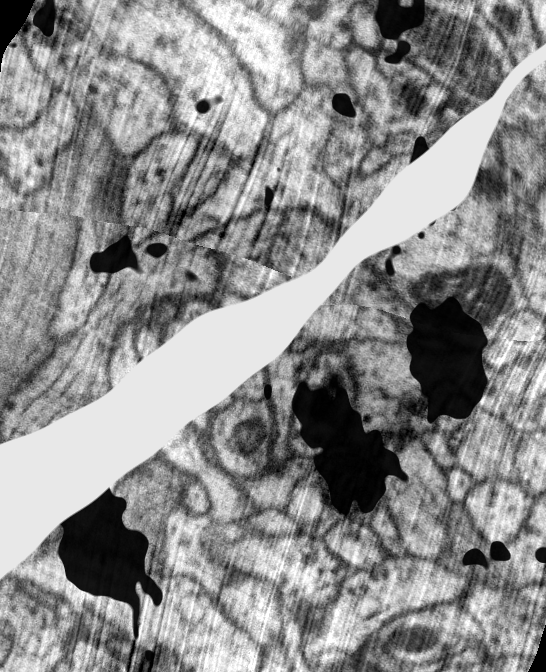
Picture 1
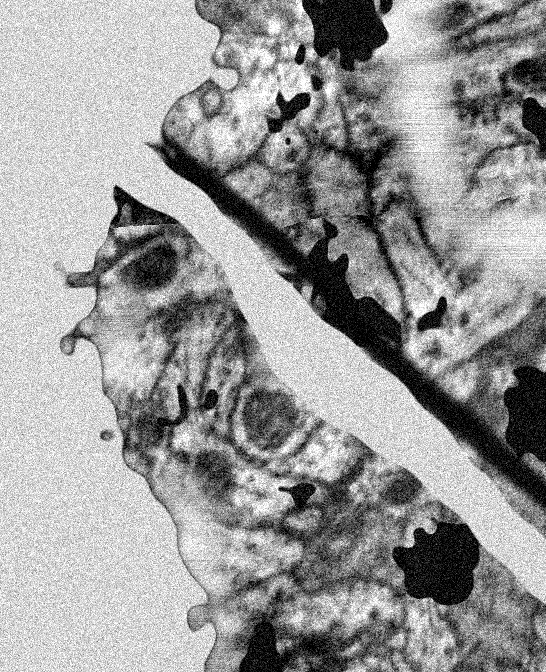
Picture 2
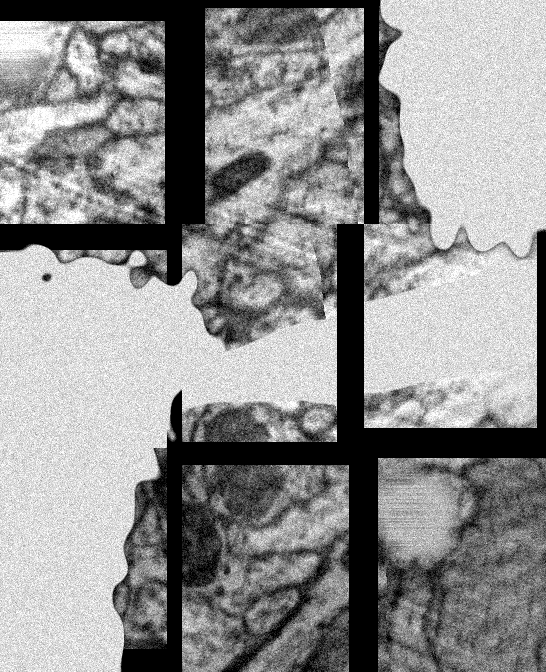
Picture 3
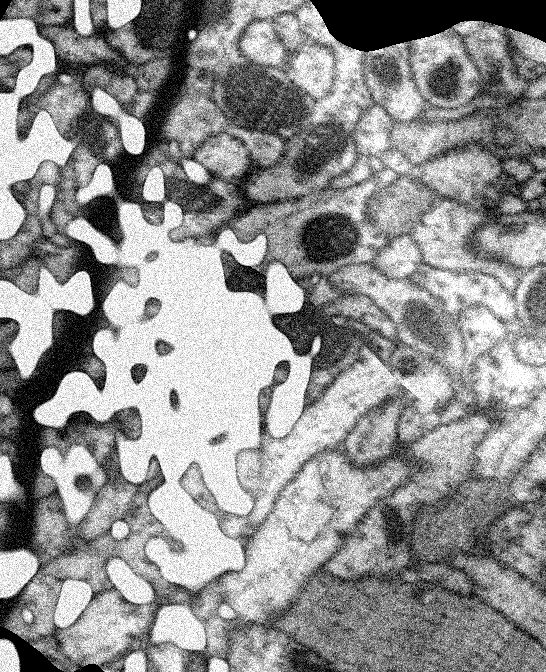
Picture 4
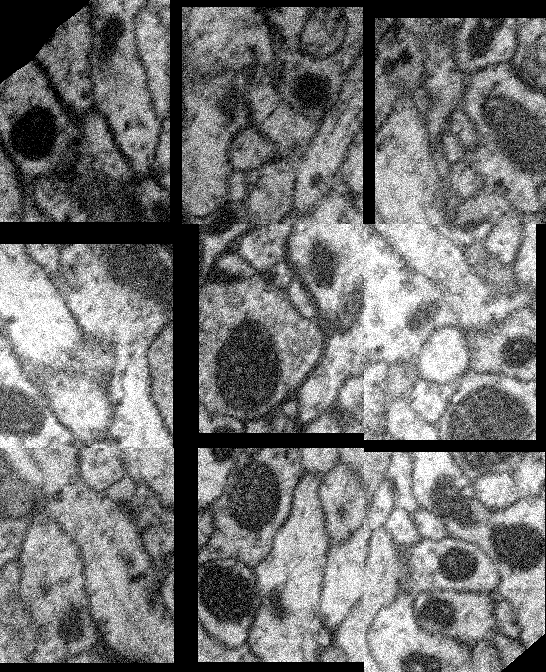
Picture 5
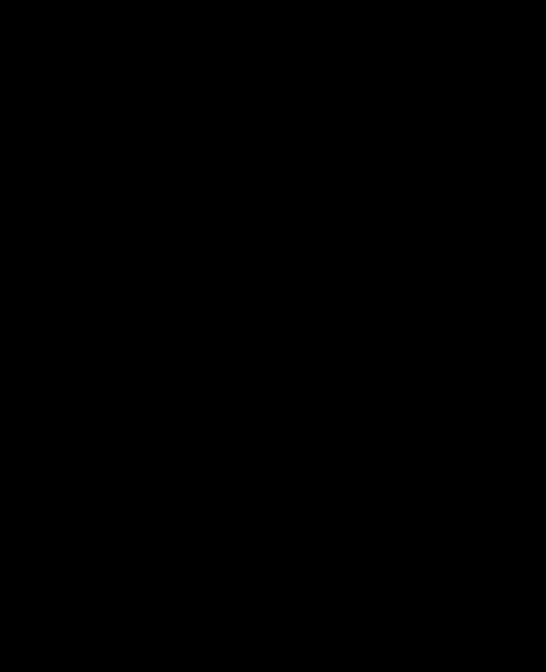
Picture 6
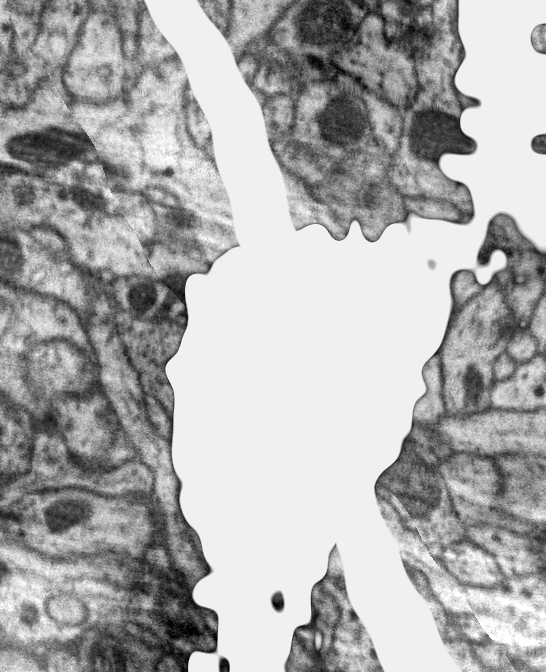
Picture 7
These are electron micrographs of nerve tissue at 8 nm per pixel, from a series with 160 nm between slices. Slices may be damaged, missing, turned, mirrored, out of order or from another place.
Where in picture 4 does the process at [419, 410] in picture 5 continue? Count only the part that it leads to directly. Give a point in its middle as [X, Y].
[265, 150]

